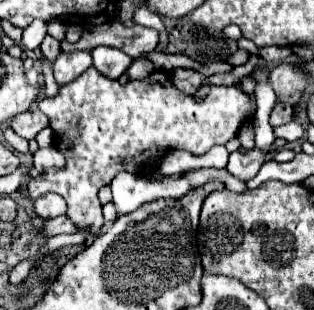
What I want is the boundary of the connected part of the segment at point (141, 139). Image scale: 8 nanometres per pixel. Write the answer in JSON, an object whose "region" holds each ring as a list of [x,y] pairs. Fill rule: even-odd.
{"region":[[[96,67],[84,71],[80,77],[64,85],[54,99],[40,99],[38,107],[50,121],[50,127],[56,137],[54,147],[66,157],[66,165],[60,169],[46,169],[40,177],[30,179],[26,187],[28,195],[32,201],[36,201],[44,193],[62,195],[68,205],[66,215],[74,223],[76,231],[90,229],[88,241],[96,239],[100,235],[100,227],[104,225],[98,191],[110,185],[120,171],[130,171],[136,175],[156,171],[160,159],[174,149],[184,149],[192,155],[204,155],[214,145],[226,145],[232,137],[236,137],[248,115],[256,111],[254,101],[236,87],[210,87],[208,95],[198,101],[196,97],[176,89],[176,85],[164,75],[164,71],[156,69],[146,79],[136,79],[128,81],[128,85],[120,85],[118,81],[104,77]]]}

